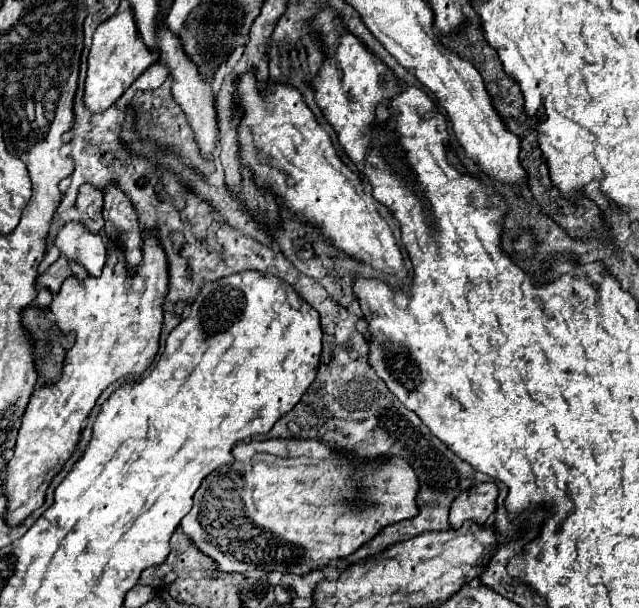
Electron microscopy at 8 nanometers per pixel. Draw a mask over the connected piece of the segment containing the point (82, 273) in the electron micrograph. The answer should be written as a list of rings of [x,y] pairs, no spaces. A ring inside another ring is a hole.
[[[60,256],[44,274],[38,276],[38,284],[40,284],[42,288],[48,288],[52,294],[58,294],[62,282],[64,282],[66,278],[76,276],[78,280],[86,280],[88,272],[86,272],[82,266],[72,266],[72,264],[76,264],[76,262],[70,262],[70,260],[66,260],[66,258]]]

